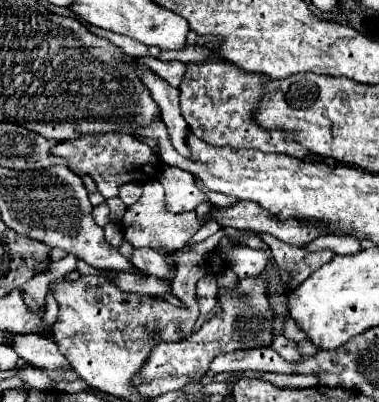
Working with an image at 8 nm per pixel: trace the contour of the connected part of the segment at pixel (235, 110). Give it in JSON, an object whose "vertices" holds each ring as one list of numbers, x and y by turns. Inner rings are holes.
{"vertices":[[213,53,213,61,203,65,187,65,187,73,179,85,181,91,181,115,189,129,203,141,213,145,229,145,235,149,259,149,267,153,285,153,293,157,307,157,307,149,285,139,279,131,269,133,251,123,251,113,259,107,263,95,265,75,245,73]]}

